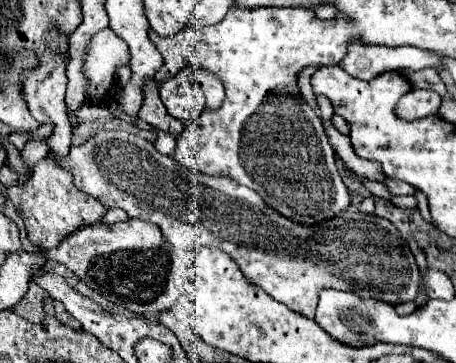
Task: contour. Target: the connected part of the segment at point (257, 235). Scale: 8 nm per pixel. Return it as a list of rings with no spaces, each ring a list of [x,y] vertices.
[[[101,130],[83,146],[73,146],[69,156],[63,160],[63,166],[73,172],[75,186],[81,192],[97,198],[109,208],[125,210],[131,218],[159,226],[165,242],[169,242],[175,250],[193,250],[201,246],[223,250],[237,262],[249,282],[263,288],[277,302],[283,302],[307,318],[315,316],[319,294],[325,288],[353,292],[361,298],[373,298],[397,306],[415,300],[415,294],[421,286],[415,258],[407,242],[389,220],[359,212],[357,208],[349,208],[339,216],[313,226],[297,224],[265,206],[263,198],[255,190],[237,184],[229,176],[207,176],[181,166],[173,156],[157,152],[149,140],[137,134],[125,130]]]

